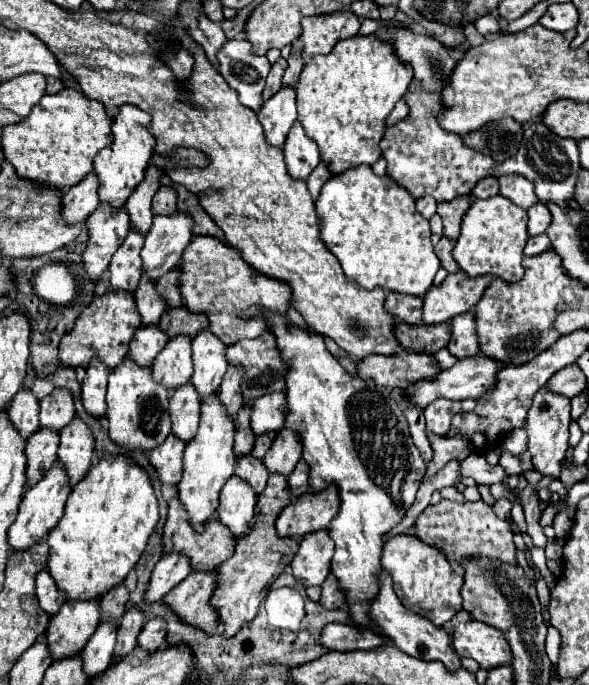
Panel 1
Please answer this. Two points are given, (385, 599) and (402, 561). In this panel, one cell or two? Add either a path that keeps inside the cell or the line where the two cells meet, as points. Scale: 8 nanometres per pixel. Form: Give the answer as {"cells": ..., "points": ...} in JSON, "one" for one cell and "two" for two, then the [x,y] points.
{"cells":"two","points":[[383,569],[390,573],[390,578],[393,578],[395,593],[409,611],[429,619],[430,622],[434,623],[434,626],[443,627]]}

